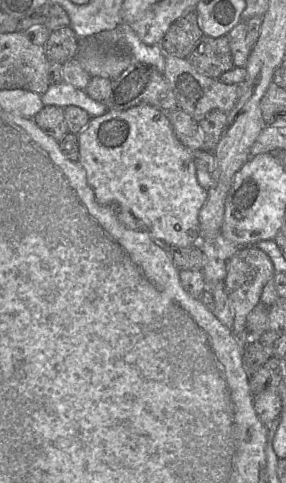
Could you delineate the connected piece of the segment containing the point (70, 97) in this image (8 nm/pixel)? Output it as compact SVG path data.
M65 82L50 84L47 91L41 95L41 100L45 106L54 105L63 109L78 106L84 109L91 118L102 116L108 111L105 103L92 99L84 89Z

